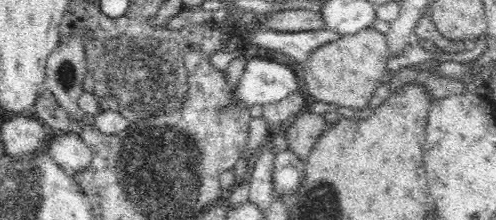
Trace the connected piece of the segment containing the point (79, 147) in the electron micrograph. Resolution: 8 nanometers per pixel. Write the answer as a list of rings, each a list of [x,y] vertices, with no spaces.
[[[71,130],[51,134],[46,149],[56,163],[72,172],[87,167],[92,160],[90,147]]]

